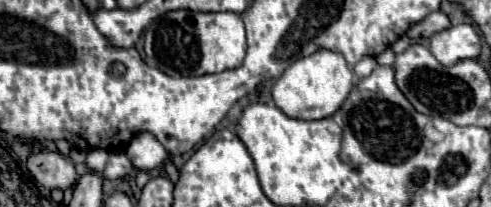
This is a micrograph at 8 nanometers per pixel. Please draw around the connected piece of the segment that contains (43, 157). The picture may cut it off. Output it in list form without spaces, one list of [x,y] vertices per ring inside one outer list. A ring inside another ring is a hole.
[[[57,153],[31,155],[27,159],[27,169],[35,181],[47,189],[69,189],[75,183],[75,165],[71,159],[65,159]]]

